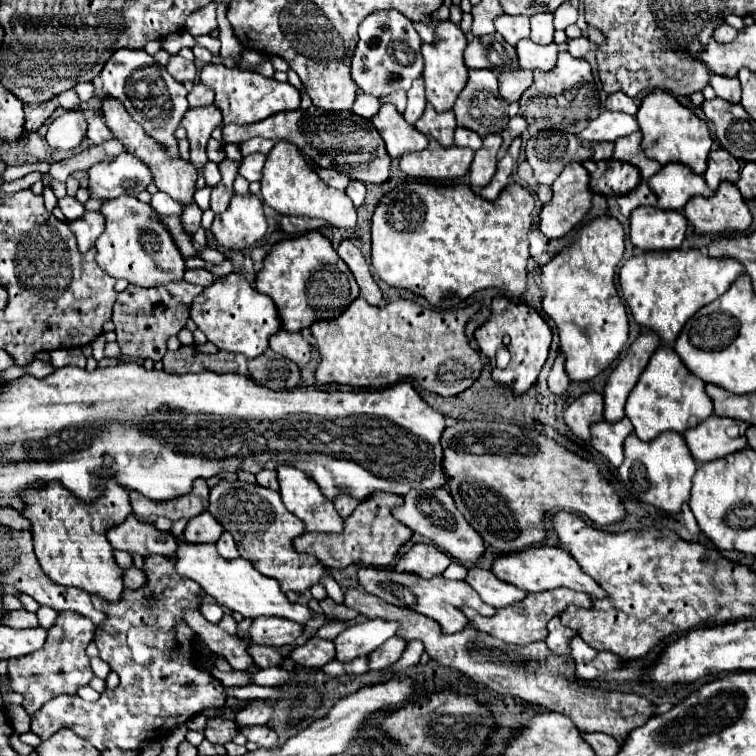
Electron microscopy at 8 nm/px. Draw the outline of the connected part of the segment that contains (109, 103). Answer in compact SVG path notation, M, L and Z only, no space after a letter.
M104 96L102 98L102 116L106 120L106 126L112 130L114 138L122 140L128 146L128 152L134 154L134 156L138 156L152 170L154 184L158 186L160 192L166 192L168 196L172 196L180 204L192 202L192 196L196 192L194 184L196 184L198 172L196 172L196 168L188 160L184 160L184 158L172 158L162 142L158 142L156 138L148 136L144 132L144 128L138 122L134 122L134 118L128 114L128 110L124 108L124 104L120 100L116 100L112 96Z

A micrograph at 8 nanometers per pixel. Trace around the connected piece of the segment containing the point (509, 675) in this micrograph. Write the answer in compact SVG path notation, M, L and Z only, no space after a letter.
M348 590L344 596L344 604L364 614L366 618L382 618L388 622L390 620L398 622L400 624L400 628L396 630L398 638L404 638L408 642L420 640L428 656L440 666L454 668L466 674L468 678L472 678L476 684L482 684L498 694L512 694L530 704L548 708L550 712L560 712L568 716L580 732L604 732L618 738L618 742L622 742L630 730L642 726L652 716L652 704L642 696L604 692L586 684L578 684L572 668L572 658L550 652L544 642L530 642L526 646L508 646L500 640L494 640L494 650L492 650L482 640L480 632L474 626L466 626L456 634L446 634L442 632L436 620L408 608L392 606L360 590Z

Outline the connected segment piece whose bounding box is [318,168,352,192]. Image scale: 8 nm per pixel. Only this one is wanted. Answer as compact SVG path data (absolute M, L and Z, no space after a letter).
M318 168L318 176L326 182L326 184L330 184L332 188L338 188L338 190L346 190L348 188L348 184L352 182L352 178L348 176L348 174L344 174L344 172L338 172L338 170L324 170L324 168Z

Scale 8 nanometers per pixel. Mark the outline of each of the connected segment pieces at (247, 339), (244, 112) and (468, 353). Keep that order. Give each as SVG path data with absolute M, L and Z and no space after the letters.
M238 272L226 274L224 280L216 278L210 286L206 286L192 302L190 318L220 350L240 352L248 358L256 358L260 352L264 352L268 348L268 336L280 330L274 302L266 294L254 290Z
M206 64L202 70L200 70L200 82L206 84L208 88L212 88L216 92L216 98L214 98L214 106L220 108L222 112L222 124L254 124L254 122L260 122L276 112L284 112L284 110L296 110L300 106L300 92L288 84L288 82L276 82L274 78L266 78L262 74L256 74L256 72L244 72L240 68L226 68L224 64Z
M358 296L338 318L318 320L310 330L316 338L316 348L320 354L320 364L314 370L314 378L318 386L326 384L344 384L352 388L386 388L398 382L418 382L424 390L434 392L438 396L456 396L480 376L482 360L478 350L470 348L468 338L464 334L464 326L470 320L472 310L430 310L420 306L414 300L396 300L386 306L370 306L362 296Z

